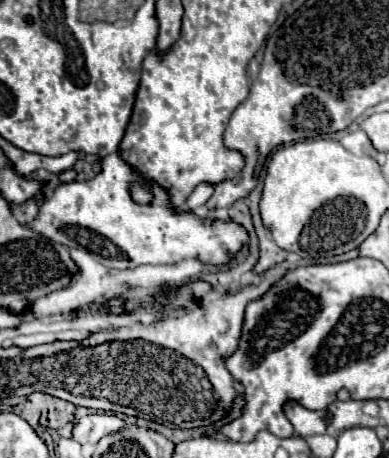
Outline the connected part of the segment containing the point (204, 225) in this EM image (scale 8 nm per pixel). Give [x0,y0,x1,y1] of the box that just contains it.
[25,154,247,268]

